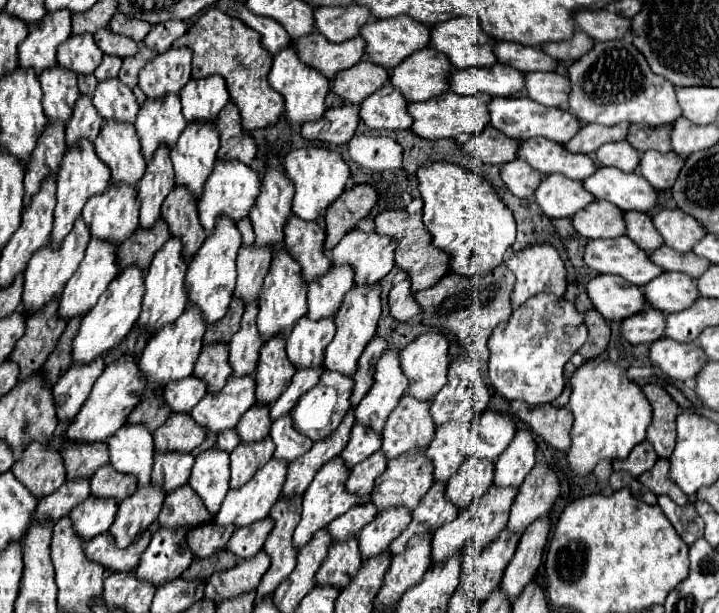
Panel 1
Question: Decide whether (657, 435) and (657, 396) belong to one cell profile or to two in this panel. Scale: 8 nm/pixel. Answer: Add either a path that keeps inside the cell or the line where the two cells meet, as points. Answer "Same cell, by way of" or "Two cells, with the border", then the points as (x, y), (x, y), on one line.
Same cell, by way of (665, 416)

